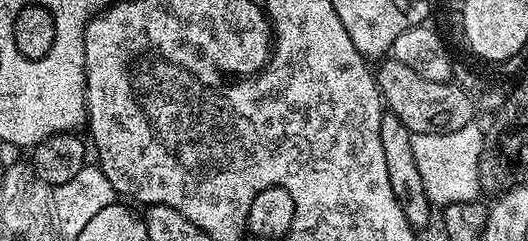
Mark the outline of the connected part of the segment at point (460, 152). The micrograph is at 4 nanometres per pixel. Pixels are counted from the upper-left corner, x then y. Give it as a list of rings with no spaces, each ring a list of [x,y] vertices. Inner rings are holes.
[[[476,125],[463,127],[454,133],[413,135],[414,162],[418,165],[418,173],[422,173],[426,197],[437,208],[447,209],[458,203],[470,203],[481,194],[478,161],[485,138],[485,132],[480,132]]]

